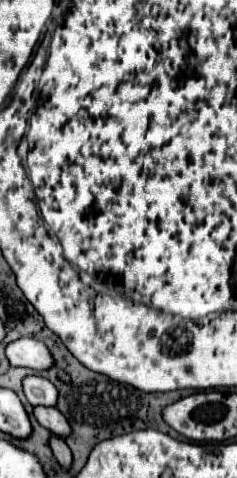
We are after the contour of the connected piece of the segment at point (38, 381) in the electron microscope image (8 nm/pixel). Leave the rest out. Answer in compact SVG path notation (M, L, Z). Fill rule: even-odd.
M28 376L24 380L24 394L32 406L56 406L58 390L42 376Z

